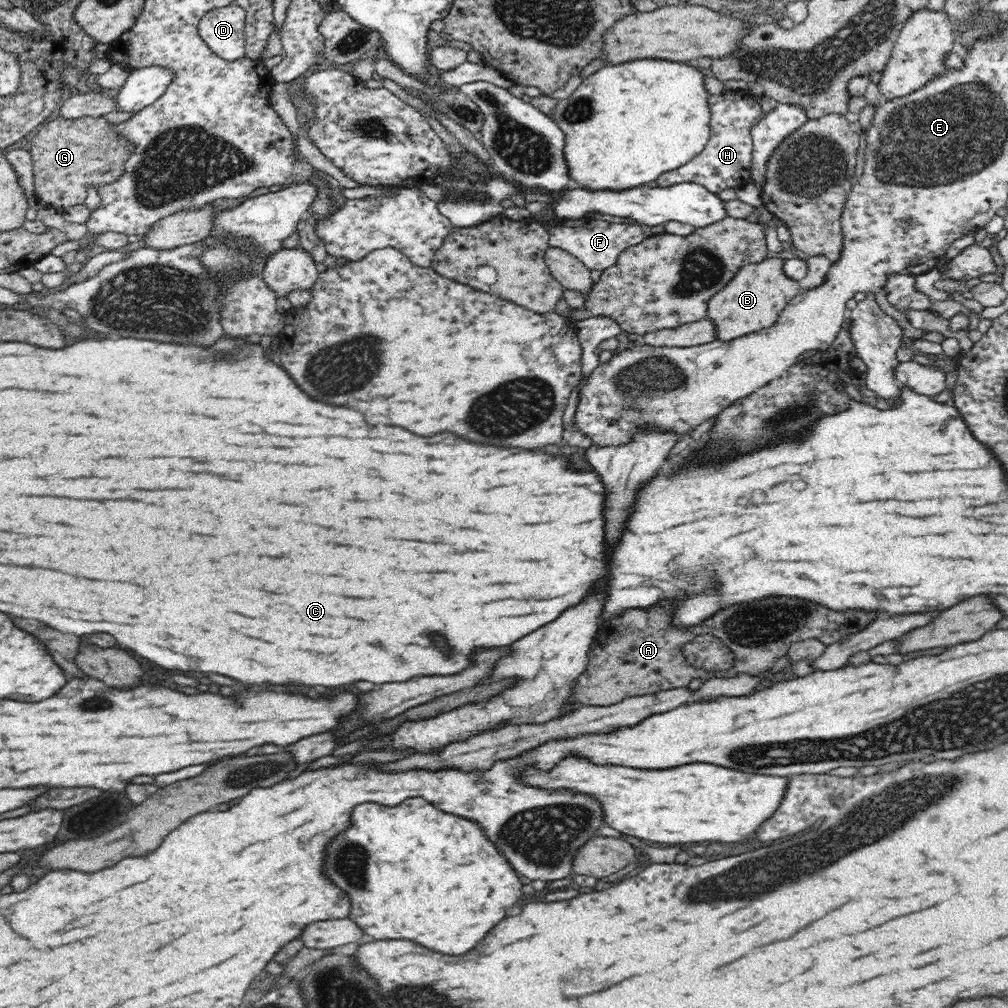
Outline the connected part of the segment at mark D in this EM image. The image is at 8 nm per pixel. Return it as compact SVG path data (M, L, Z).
M236 3L206 12L197 26L204 44L226 63L246 57L245 12Z

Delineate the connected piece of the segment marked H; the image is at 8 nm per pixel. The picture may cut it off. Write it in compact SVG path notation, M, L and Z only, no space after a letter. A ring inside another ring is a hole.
M748 91L723 92L719 95L710 95L709 137L702 152L698 153L690 162L680 168L661 174L656 180L656 186L668 188L674 184L692 182L702 185L708 192L720 193L730 186L744 185L752 182L750 177L751 152L753 149L750 136L752 123L761 115L759 98Z

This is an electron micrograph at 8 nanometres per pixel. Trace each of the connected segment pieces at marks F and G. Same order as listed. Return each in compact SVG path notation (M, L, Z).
M601 219L557 220L547 227L548 244L572 253L588 269L604 271L612 266L625 249L639 244L646 238L644 230L636 223L610 223Z
M56 117L54 120L40 126L40 130L32 136L30 154L33 160L33 179L39 206L54 207L61 211L74 204L84 204L86 200L86 187L94 184L95 188L100 183L109 183L123 171L122 163L127 159L131 146L117 136L113 131L116 126L108 123L102 117L75 117L66 119Z

